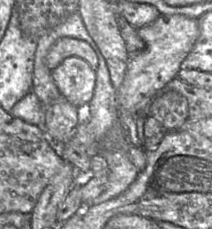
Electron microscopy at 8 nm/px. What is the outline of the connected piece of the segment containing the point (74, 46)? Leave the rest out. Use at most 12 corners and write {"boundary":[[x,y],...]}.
{"boundary":[[62,37],[46,57],[53,70],[72,56],[84,59],[95,71],[98,56],[87,42]]}

